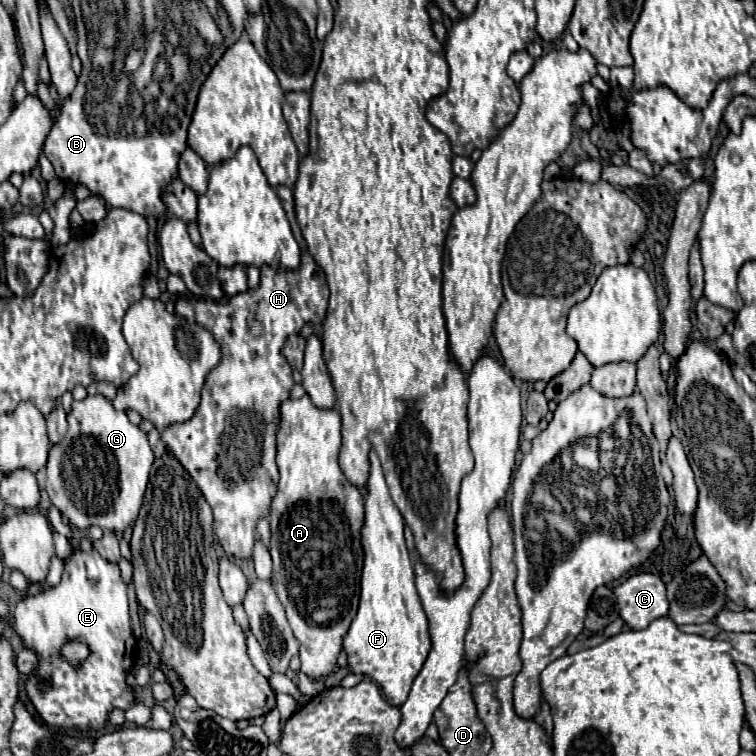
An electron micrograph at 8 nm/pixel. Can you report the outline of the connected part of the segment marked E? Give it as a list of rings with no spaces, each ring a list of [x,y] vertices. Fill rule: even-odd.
[[[76,550],[64,564],[62,580],[58,586],[30,598],[22,598],[14,610],[14,632],[20,636],[26,648],[34,650],[38,664],[26,680],[26,696],[32,702],[40,720],[52,728],[78,728],[82,734],[102,730],[108,722],[112,710],[126,712],[136,704],[136,692],[128,686],[126,676],[138,658],[138,644],[132,634],[130,616],[128,616],[128,598],[126,584],[120,576],[120,568],[114,562],[104,560],[96,550],[82,552]],[[88,640],[90,656],[78,666],[72,666],[62,648],[68,642]]]

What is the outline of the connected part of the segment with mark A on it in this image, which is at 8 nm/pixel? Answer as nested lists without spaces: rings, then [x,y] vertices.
[[[308,394],[298,400],[284,400],[280,404],[280,424],[276,432],[278,444],[278,470],[280,490],[272,502],[280,504],[280,518],[272,530],[270,554],[274,562],[272,582],[282,602],[286,602],[288,620],[294,636],[300,642],[300,672],[310,680],[326,678],[336,668],[336,656],[342,650],[342,640],[358,610],[360,576],[362,576],[362,526],[364,526],[364,500],[356,486],[352,486],[338,468],[338,452],[342,446],[342,418],[336,408],[316,408]]]

